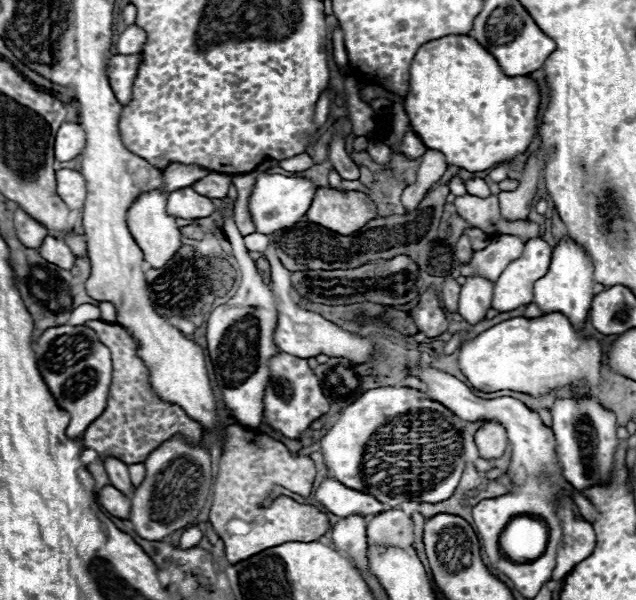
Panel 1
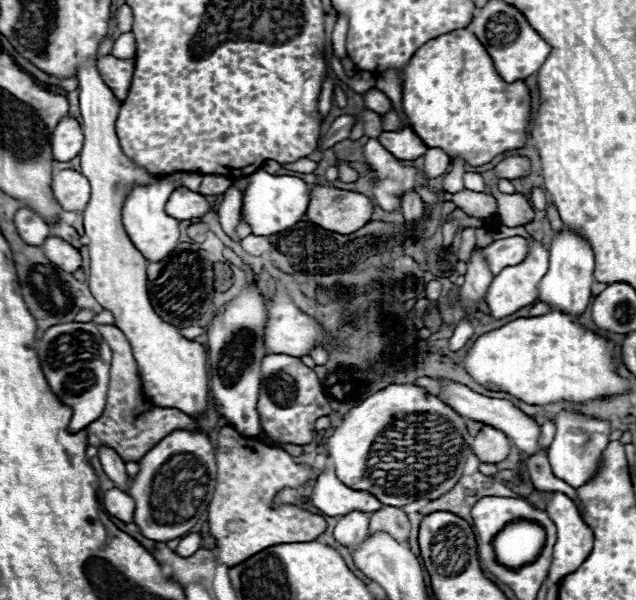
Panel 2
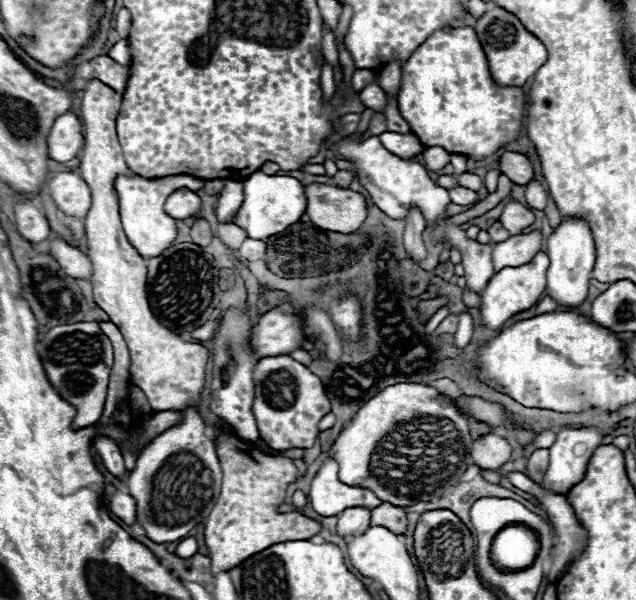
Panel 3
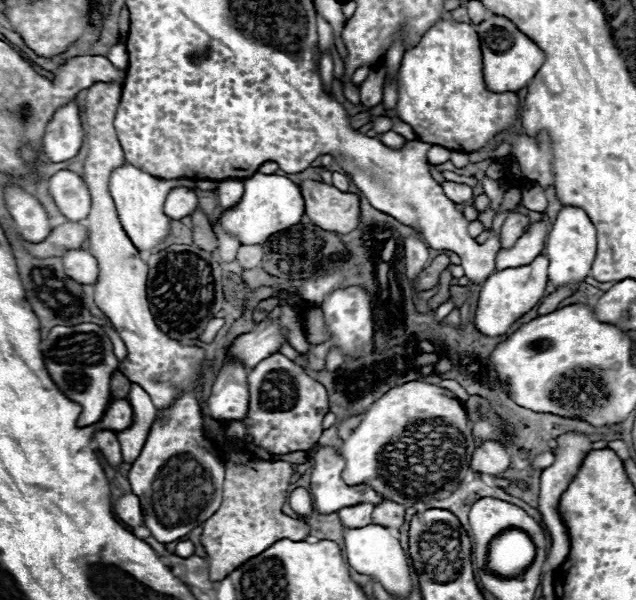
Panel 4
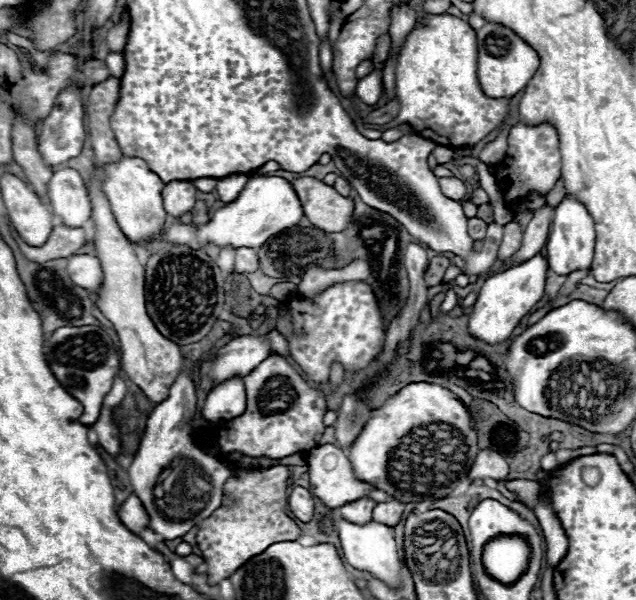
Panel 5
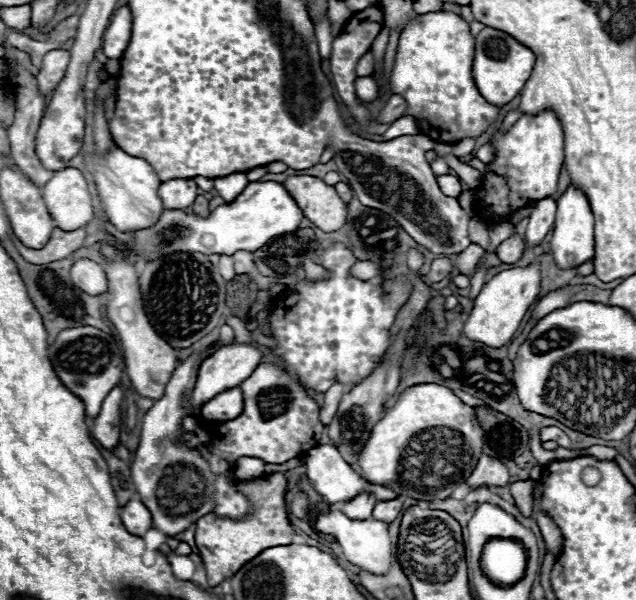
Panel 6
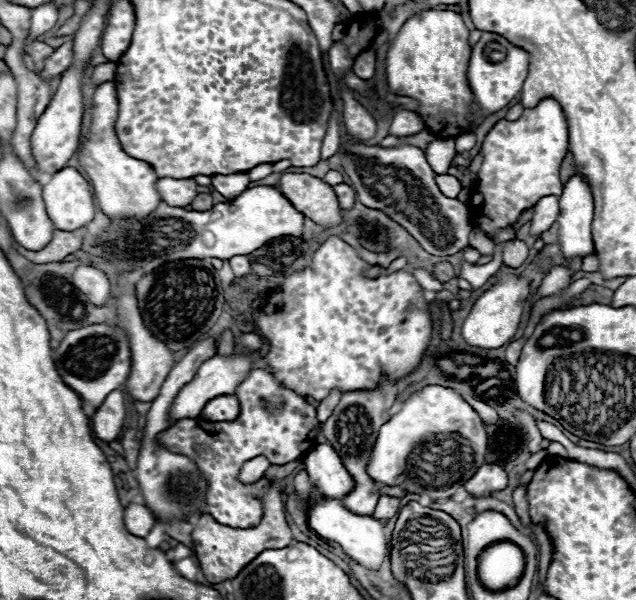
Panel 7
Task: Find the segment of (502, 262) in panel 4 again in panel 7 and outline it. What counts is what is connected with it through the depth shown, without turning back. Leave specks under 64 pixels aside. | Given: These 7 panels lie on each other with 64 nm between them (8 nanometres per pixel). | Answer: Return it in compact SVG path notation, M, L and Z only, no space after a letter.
M544 196L536 206L534 206L534 218L532 218L532 234L542 234L546 232L558 218L560 208L558 208L558 196Z

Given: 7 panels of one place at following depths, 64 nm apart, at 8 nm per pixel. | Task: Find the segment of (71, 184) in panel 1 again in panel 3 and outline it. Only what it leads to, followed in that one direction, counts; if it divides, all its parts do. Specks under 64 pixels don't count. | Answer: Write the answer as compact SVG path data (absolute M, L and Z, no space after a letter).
M58 172L48 180L48 192L56 206L72 218L84 218L90 210L90 188L76 172Z

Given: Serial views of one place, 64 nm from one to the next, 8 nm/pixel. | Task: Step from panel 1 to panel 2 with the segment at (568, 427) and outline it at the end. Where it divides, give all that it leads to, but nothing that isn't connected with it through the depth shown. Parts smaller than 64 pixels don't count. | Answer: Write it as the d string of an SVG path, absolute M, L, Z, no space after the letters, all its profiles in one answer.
M562 410L556 418L556 436L554 442L548 448L548 458L552 466L552 474L572 488L584 486L596 472L600 464L600 454L610 442L610 424L594 418L584 418L570 414L568 410Z

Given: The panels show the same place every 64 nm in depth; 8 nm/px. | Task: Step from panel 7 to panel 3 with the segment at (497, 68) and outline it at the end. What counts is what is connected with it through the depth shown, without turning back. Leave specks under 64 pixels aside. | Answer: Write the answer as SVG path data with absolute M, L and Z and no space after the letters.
M490 6L488 12L476 20L474 30L484 46L486 58L488 58L488 68L490 76L498 86L524 86L528 78L532 78L538 68L546 62L546 48L536 36L532 36L516 16L510 12L504 12L502 8Z

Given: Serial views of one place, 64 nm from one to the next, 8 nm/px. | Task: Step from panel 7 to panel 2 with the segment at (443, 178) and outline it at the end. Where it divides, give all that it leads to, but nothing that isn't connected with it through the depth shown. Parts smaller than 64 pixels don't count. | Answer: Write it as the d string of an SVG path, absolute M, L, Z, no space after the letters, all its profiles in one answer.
M460 190L460 192L452 194L452 202L460 210L464 210L468 216L484 220L486 226L490 226L492 216L494 216L494 226L498 224L496 200L490 194L480 194L480 192L472 192L472 190Z

